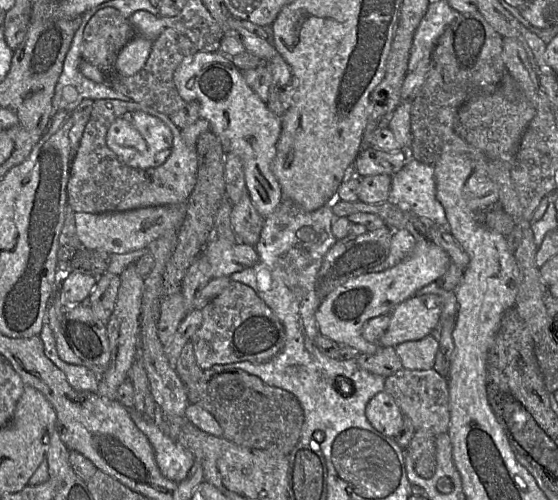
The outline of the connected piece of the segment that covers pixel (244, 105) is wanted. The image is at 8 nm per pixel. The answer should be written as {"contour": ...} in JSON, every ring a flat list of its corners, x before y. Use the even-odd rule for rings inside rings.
{"contour":[[198,50,176,68,173,80,185,102,199,103,199,116,210,123,211,130,218,137,224,152,233,153,241,159,247,191,257,212,264,218,273,214,284,199,280,184,271,170,271,163,276,155,276,144,281,134,281,118,271,112,267,103,248,86,232,58,221,52]]}

